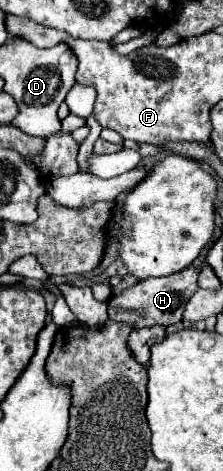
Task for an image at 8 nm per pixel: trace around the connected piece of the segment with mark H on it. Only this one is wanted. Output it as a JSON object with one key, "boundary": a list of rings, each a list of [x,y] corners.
{"boundary":[[[188,268],[188,270],[164,276],[164,278],[140,280],[138,284],[130,286],[122,294],[108,300],[108,318],[122,322],[122,324],[130,324],[134,330],[154,326],[154,324],[158,326],[176,324],[182,318],[188,298],[198,288],[198,272],[200,268]]]}

